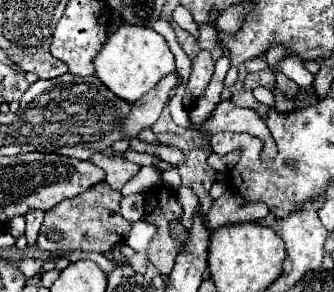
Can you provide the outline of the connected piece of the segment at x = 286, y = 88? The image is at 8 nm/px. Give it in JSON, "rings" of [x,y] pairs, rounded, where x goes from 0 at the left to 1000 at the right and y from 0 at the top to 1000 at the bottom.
{"rings":[[[829,247],[829,253],[823,253],[823,267],[829,267],[823,295],[829,295],[847,322],[859,322],[859,329],[883,329],[883,322],[889,322],[895,295],[889,295],[871,267],[859,267],[859,260],[853,260],[853,253],[841,253],[841,247]]]}

